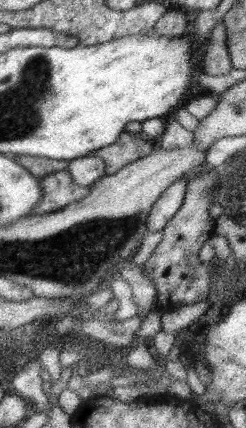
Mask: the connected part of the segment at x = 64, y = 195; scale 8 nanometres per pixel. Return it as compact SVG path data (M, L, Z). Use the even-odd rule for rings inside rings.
M67 170L42 176L38 180L41 196L39 202L31 207L32 215L62 209L66 204L82 199L88 191L87 187L76 185Z

